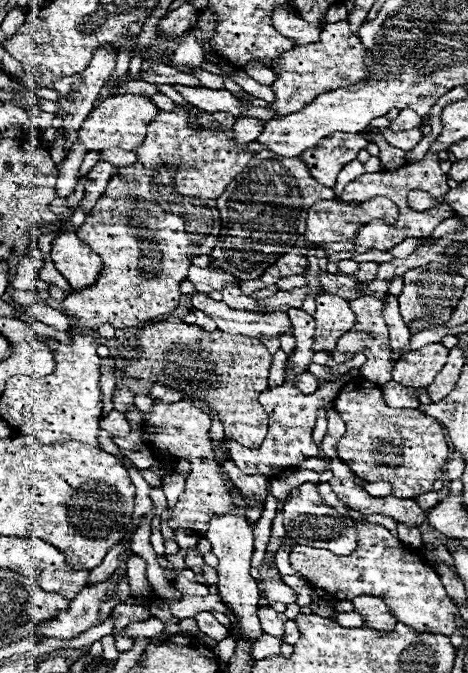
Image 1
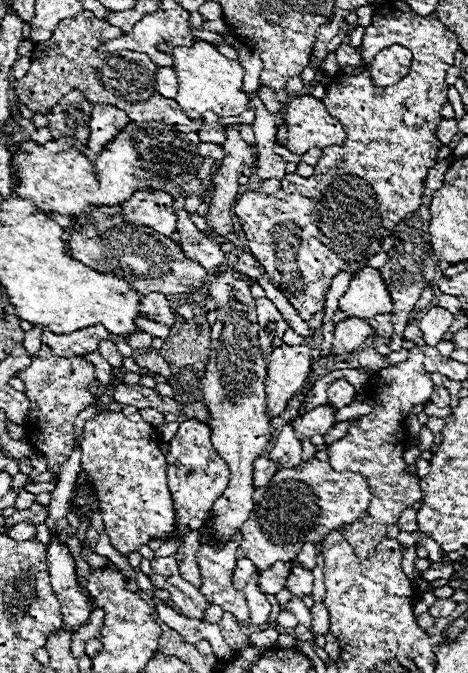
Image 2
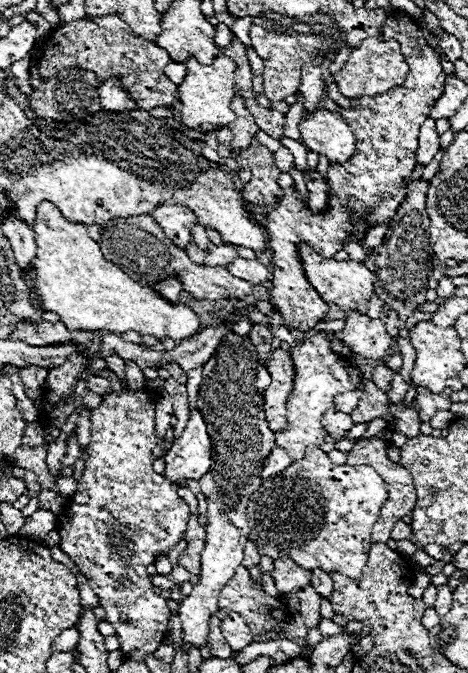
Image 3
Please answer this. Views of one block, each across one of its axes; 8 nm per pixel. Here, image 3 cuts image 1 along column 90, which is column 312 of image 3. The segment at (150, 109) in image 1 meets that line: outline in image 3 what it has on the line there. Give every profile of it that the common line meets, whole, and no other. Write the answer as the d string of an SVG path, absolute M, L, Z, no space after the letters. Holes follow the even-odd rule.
M316 110L306 114L298 128L302 144L312 152L324 154L330 162L344 164L354 154L356 138L344 118L336 112Z

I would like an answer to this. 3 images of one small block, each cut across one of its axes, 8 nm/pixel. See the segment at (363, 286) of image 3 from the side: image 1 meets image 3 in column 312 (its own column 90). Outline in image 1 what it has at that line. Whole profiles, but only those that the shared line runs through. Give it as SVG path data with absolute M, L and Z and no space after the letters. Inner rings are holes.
M74 232L58 234L52 242L50 256L56 270L60 270L60 274L64 274L64 278L70 282L72 290L90 288L98 274L102 274L104 264L100 256L94 254L88 246L80 244Z

